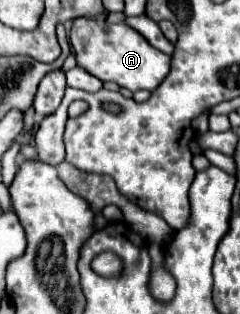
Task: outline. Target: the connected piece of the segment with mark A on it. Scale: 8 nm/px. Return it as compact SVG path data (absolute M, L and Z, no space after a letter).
M76 19L70 31L70 45L74 47L78 67L90 71L90 75L98 77L100 81L114 81L132 93L138 89L154 91L170 73L170 55L154 49L140 33L124 23L114 25L112 33L112 27L108 27L102 19Z

